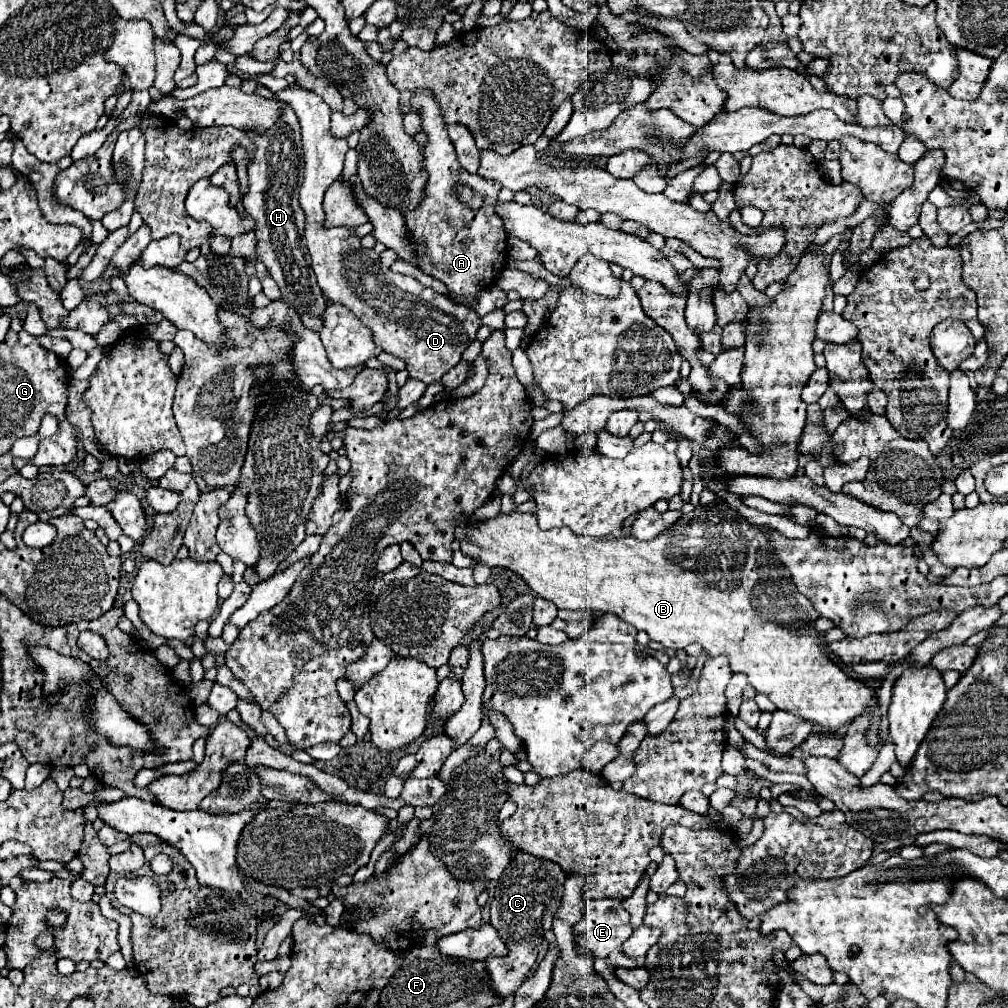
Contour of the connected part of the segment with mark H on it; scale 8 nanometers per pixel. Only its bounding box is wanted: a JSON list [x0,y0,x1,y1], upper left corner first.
[242,103,326,315]

